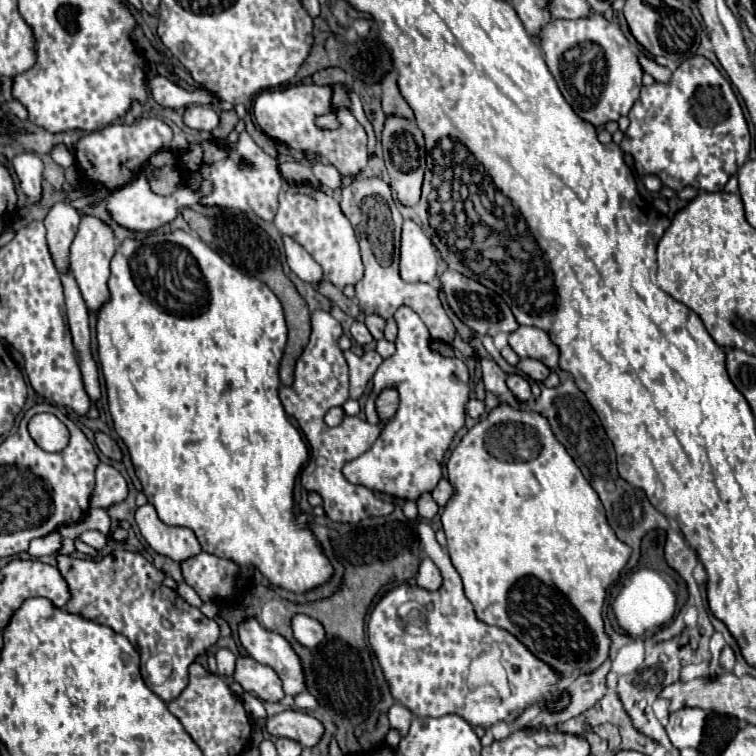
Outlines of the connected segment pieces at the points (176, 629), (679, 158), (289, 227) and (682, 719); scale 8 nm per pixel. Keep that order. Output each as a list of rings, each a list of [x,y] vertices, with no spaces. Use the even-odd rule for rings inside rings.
[[[113,550],[113,554],[107,554],[101,560],[71,558],[65,554],[57,554],[55,558],[57,568],[65,578],[71,594],[65,610],[77,612],[87,620],[105,624],[115,632],[127,636],[129,642],[139,650],[141,660],[149,660],[161,652],[169,654],[171,676],[161,686],[149,682],[149,688],[165,702],[175,700],[189,684],[189,666],[217,644],[217,622],[209,620],[199,608],[187,608],[187,602],[175,590],[163,584],[167,574],[163,570],[157,570],[139,552]]]
[[[691,56],[679,64],[669,82],[655,82],[641,88],[639,100],[629,112],[629,128],[621,142],[621,150],[633,156],[635,172],[639,176],[657,176],[663,186],[679,192],[687,186],[705,192],[719,192],[727,180],[737,174],[745,164],[751,148],[749,128],[741,110],[741,104],[727,78],[703,56]]]
[[[283,184],[279,194],[279,210],[273,224],[281,234],[297,240],[313,260],[323,268],[323,276],[337,288],[357,284],[363,278],[363,264],[359,256],[357,238],[349,220],[341,214],[337,198],[315,190],[309,184]]]
[[[681,708],[669,716],[665,726],[667,736],[675,748],[697,748],[705,726],[705,710]]]

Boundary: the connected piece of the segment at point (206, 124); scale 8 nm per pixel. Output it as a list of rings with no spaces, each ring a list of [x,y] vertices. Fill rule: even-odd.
[[[187,106],[183,120],[189,128],[201,132],[211,132],[213,128],[219,126],[219,114],[207,106]]]

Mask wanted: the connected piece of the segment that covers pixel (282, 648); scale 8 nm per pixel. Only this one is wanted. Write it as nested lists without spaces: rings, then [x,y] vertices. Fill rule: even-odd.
[[[249,616],[239,624],[239,640],[257,662],[271,666],[281,676],[285,694],[297,696],[305,690],[305,670],[301,658],[287,638],[265,630],[255,616]]]

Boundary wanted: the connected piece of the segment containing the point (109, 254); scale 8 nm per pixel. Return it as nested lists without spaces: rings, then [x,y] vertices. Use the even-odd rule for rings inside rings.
[[[81,214],[81,222],[75,234],[75,240],[71,244],[71,272],[79,284],[79,290],[83,294],[83,300],[91,312],[97,312],[105,300],[109,300],[107,290],[107,278],[109,278],[109,262],[113,258],[113,252],[117,250],[115,234],[111,226],[107,226],[101,218],[93,214]]]

